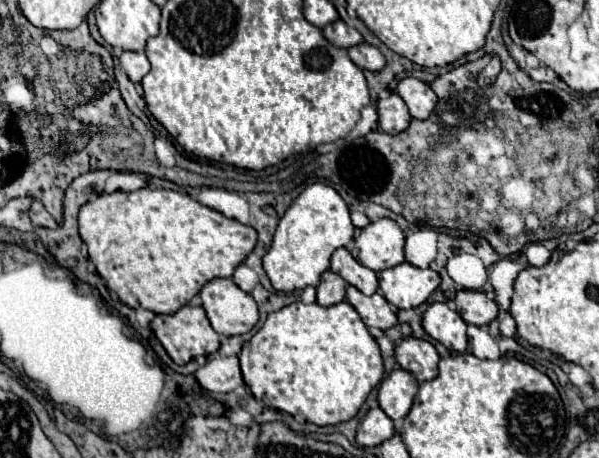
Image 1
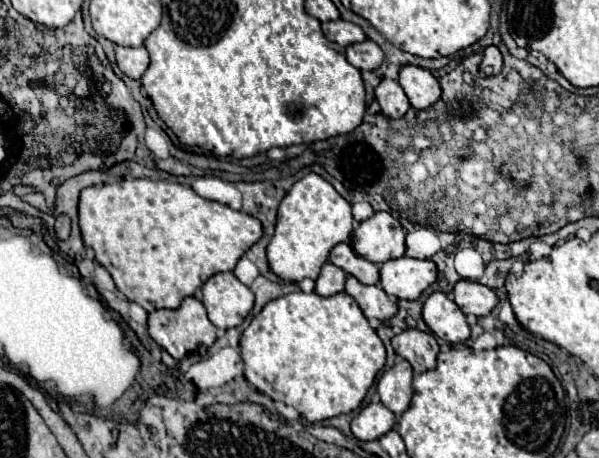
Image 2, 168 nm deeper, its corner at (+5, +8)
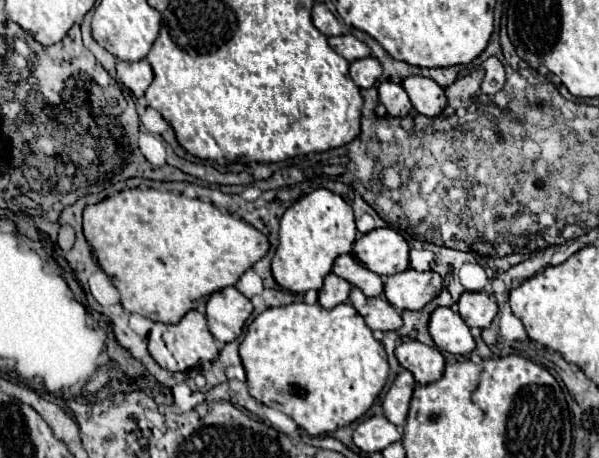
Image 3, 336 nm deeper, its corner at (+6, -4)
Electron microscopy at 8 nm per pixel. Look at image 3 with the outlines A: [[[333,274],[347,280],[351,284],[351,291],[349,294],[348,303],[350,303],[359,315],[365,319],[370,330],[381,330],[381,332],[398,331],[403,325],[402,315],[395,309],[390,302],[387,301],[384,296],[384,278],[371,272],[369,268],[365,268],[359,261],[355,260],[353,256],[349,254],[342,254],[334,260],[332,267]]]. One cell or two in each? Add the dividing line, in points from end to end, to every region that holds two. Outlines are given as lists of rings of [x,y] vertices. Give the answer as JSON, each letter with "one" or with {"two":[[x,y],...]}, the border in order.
{"A":{"two":[[352,287],[358,287],[366,295],[370,296],[382,294]]}}

